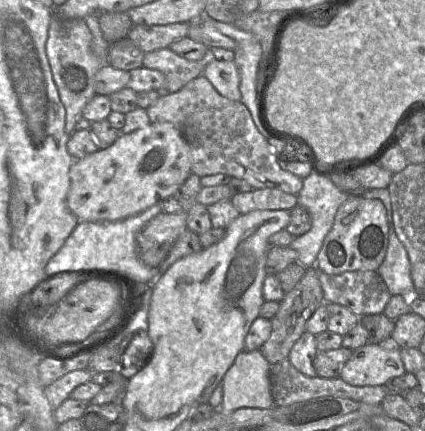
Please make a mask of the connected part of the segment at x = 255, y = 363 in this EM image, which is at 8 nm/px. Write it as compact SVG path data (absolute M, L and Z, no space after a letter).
M261 350L241 351L223 377L220 412L231 415L240 408L270 409L273 406L270 363Z

